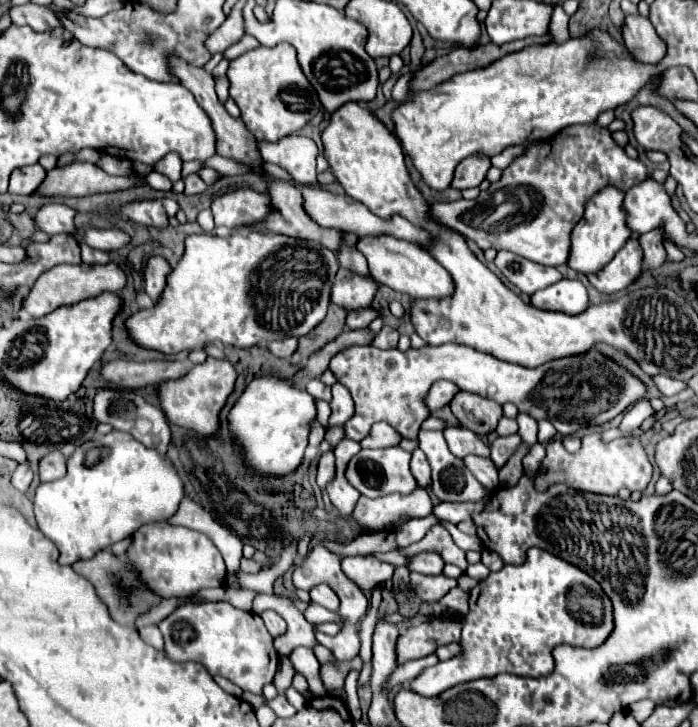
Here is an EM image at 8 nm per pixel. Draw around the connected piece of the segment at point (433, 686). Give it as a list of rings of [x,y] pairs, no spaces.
[[[530,548],[526,554],[526,562],[520,566],[506,564],[498,572],[490,572],[486,580],[482,580],[470,592],[470,610],[464,616],[464,628],[460,638],[460,654],[452,656],[450,660],[438,662],[436,666],[426,668],[418,678],[410,682],[410,688],[422,696],[436,696],[450,686],[496,676],[502,672],[516,674],[516,676],[542,676],[552,672],[552,648],[558,644],[570,646],[600,646],[612,632],[612,604],[600,584],[590,578],[580,568],[564,562],[562,558],[540,550]]]

